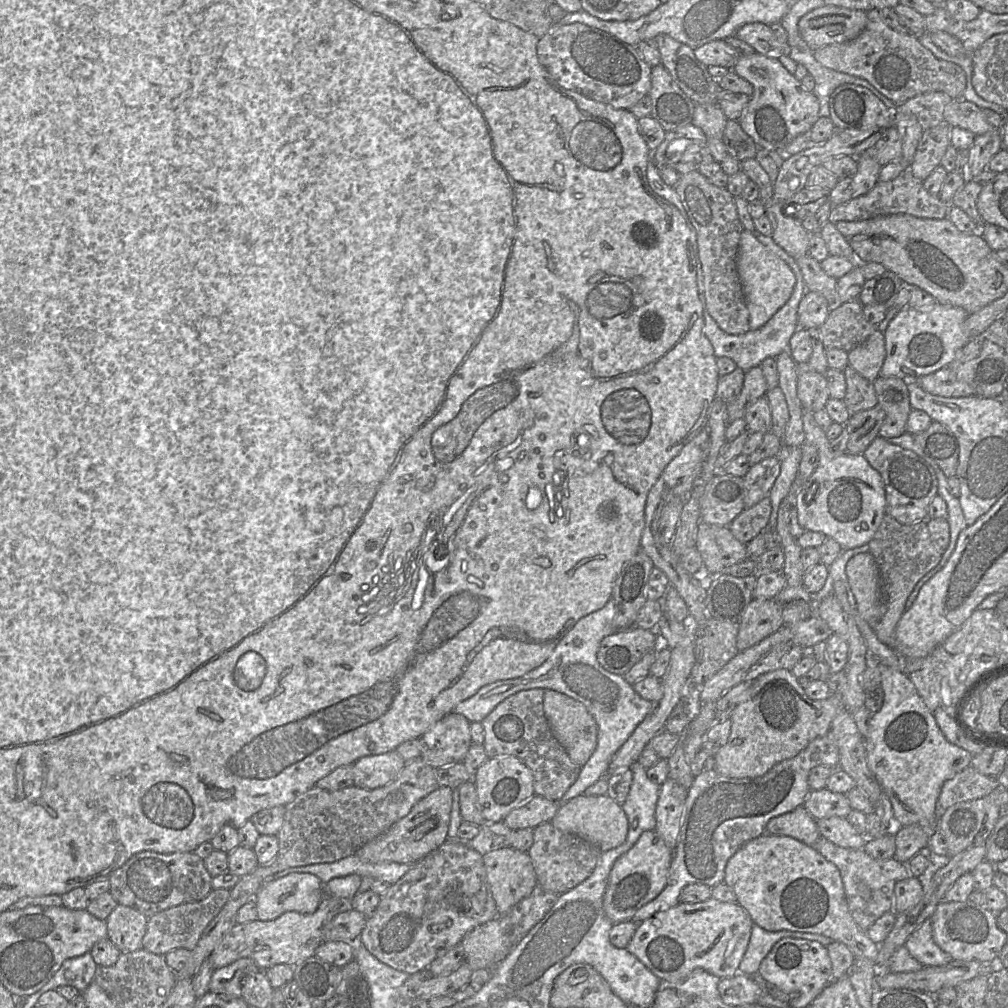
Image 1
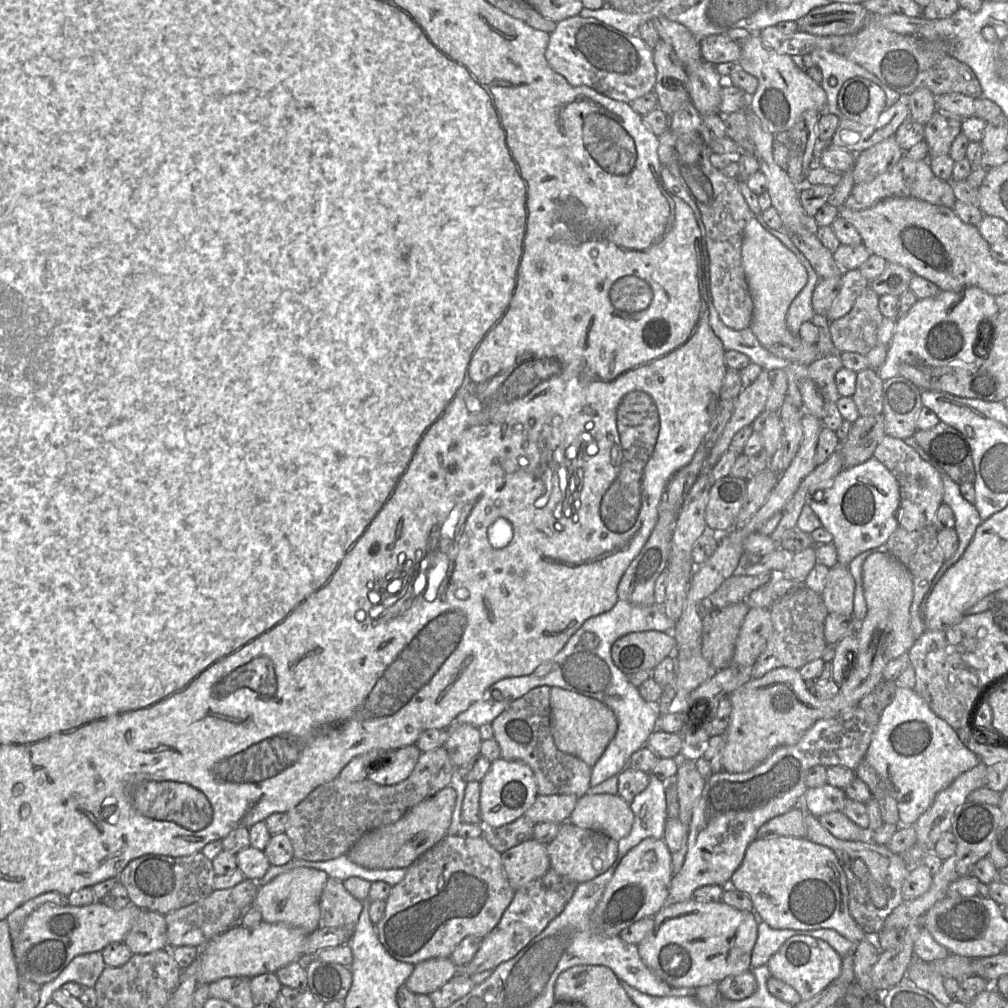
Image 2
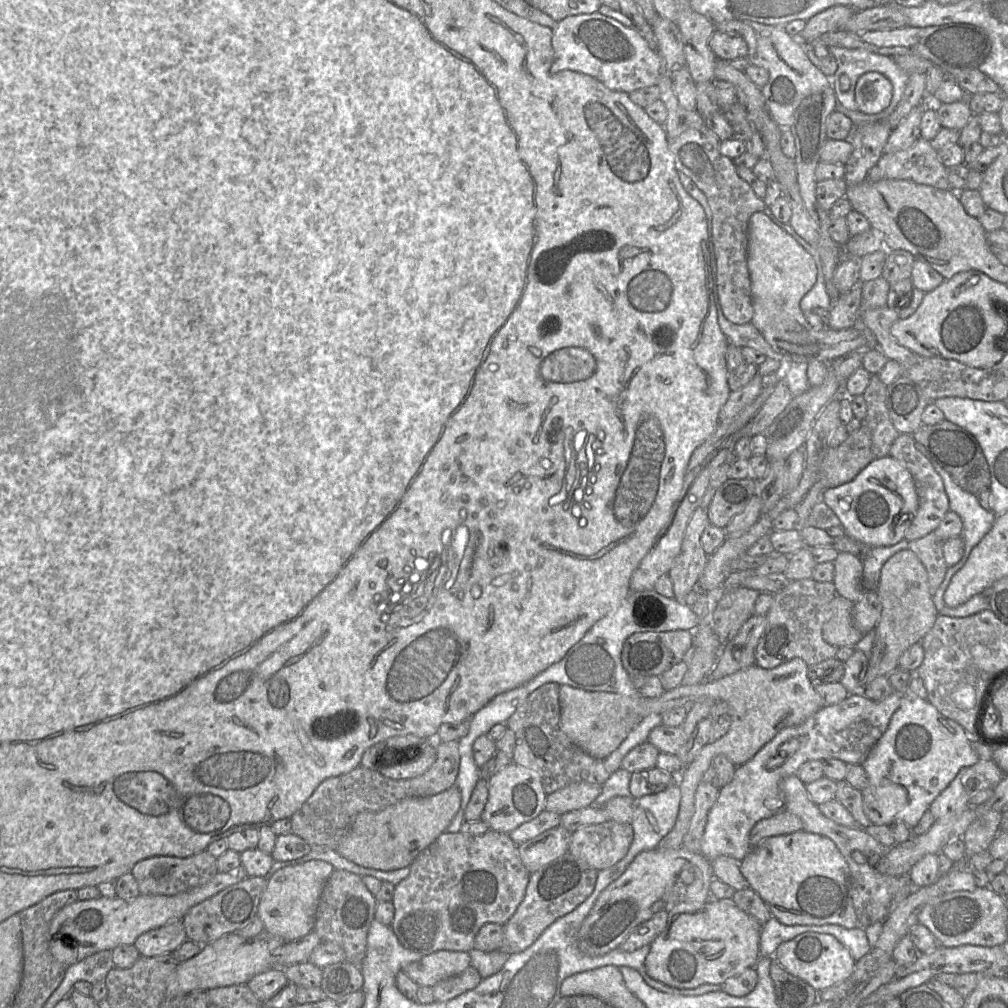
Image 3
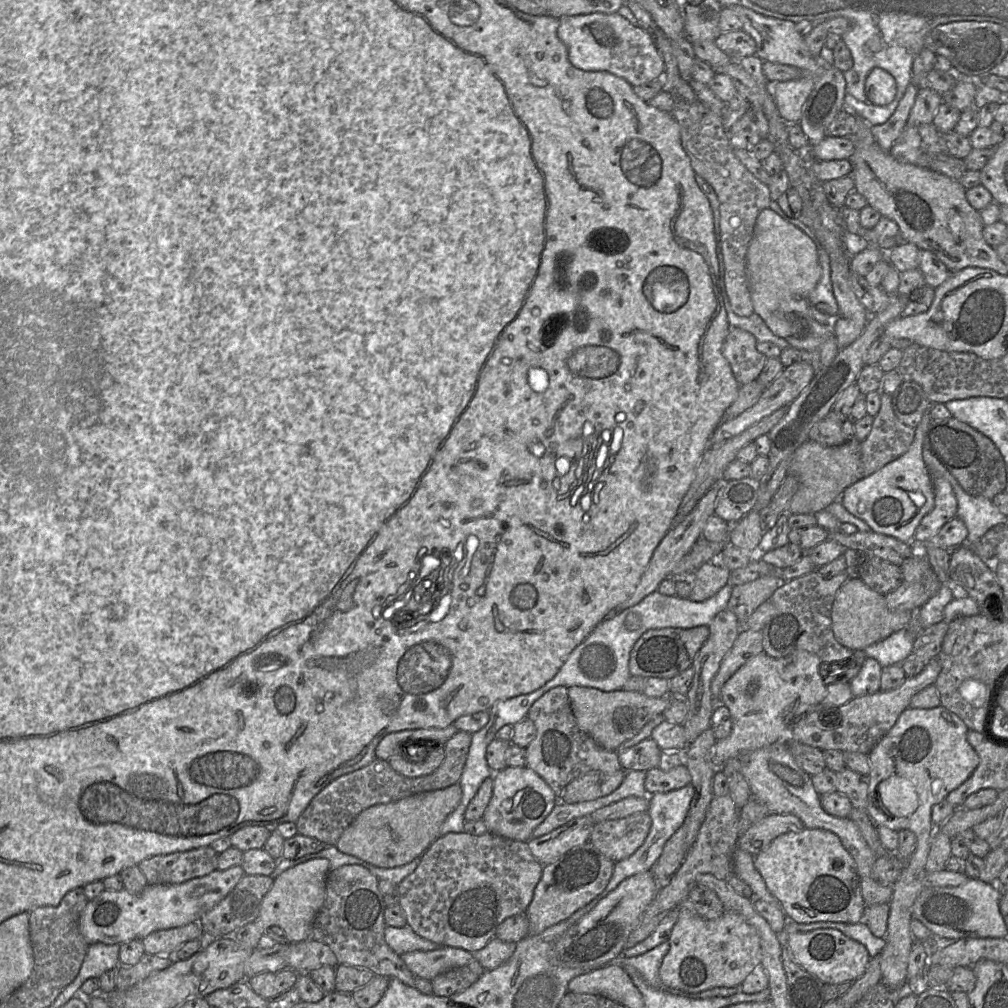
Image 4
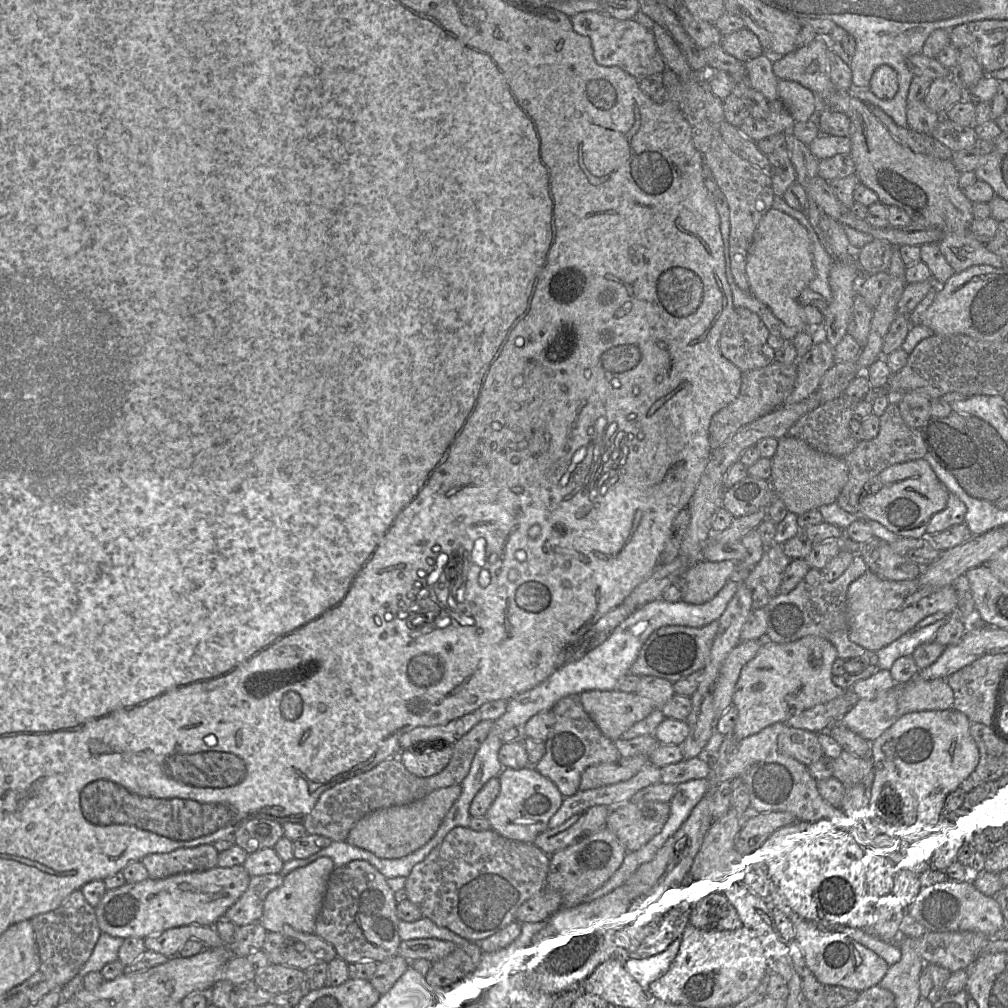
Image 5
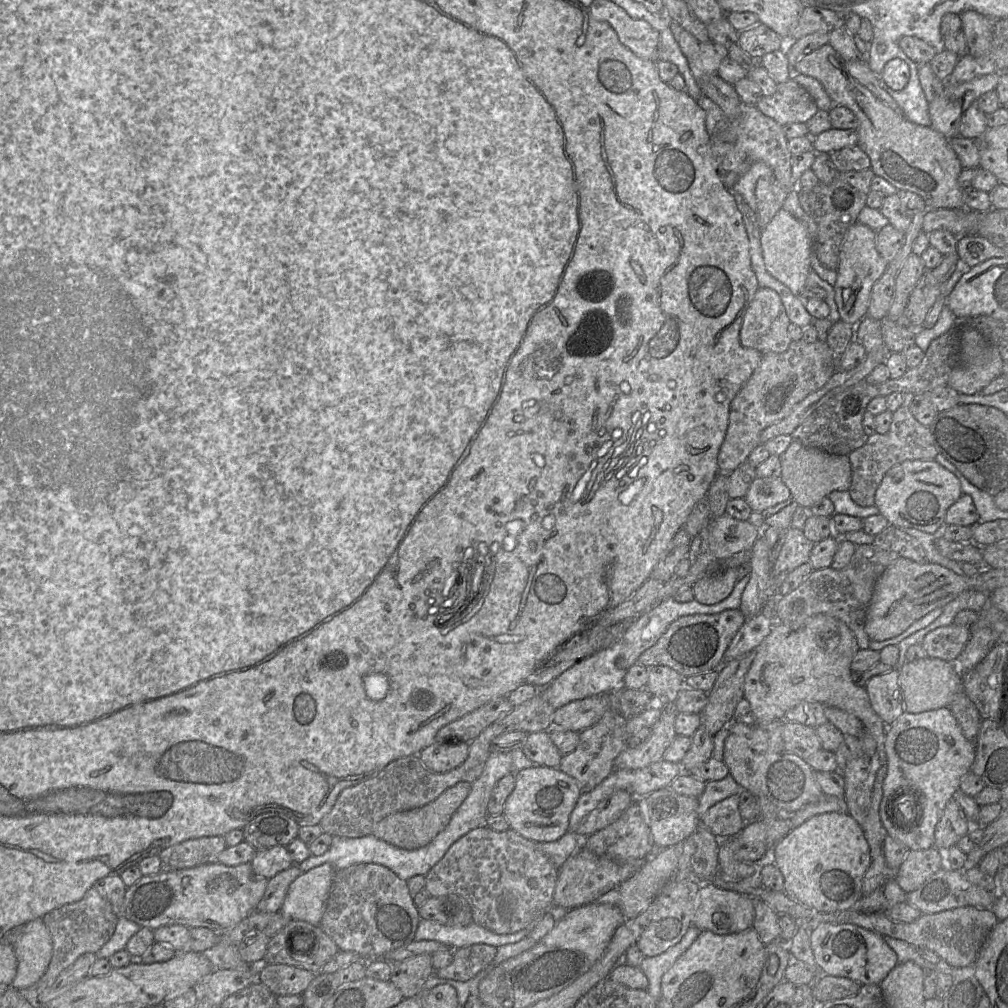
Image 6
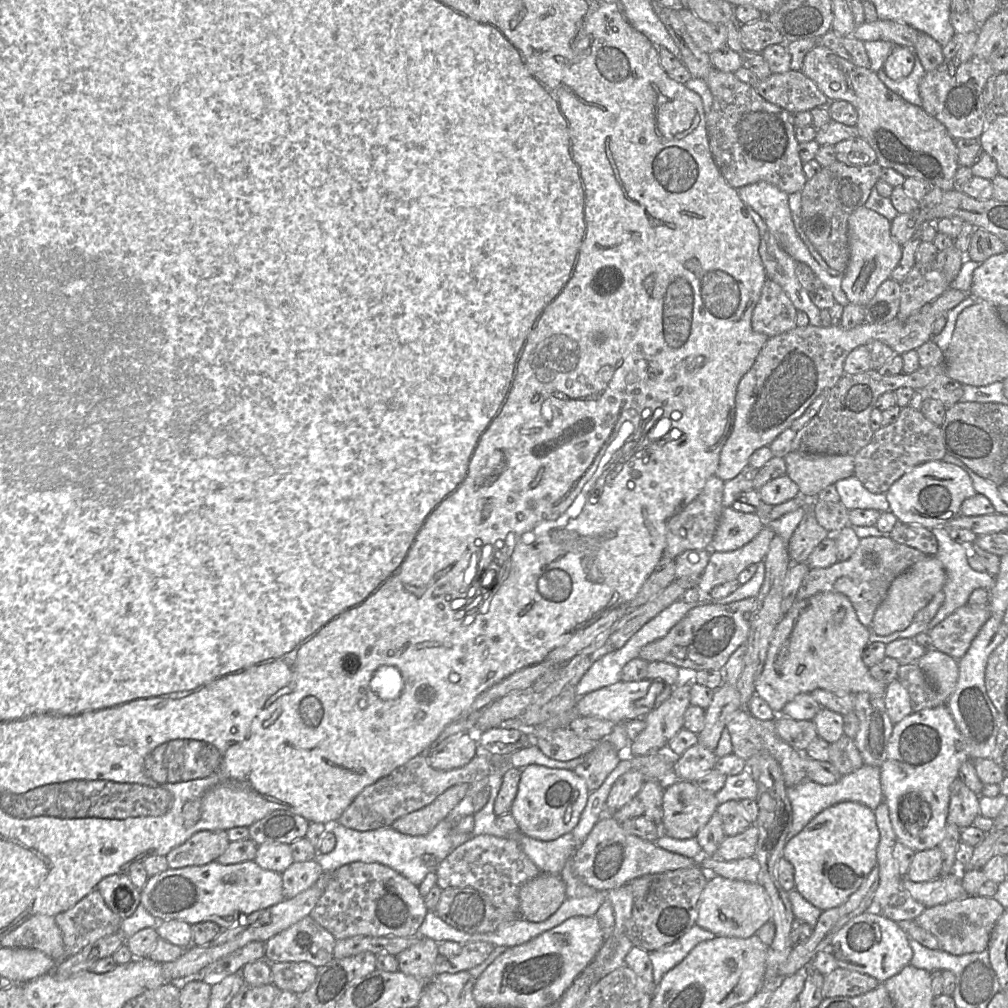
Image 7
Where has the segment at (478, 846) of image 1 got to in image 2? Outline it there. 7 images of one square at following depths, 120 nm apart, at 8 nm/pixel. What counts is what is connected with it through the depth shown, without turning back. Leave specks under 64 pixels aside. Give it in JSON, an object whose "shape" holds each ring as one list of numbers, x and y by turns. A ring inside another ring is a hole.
{"shape":[[526,816,499,827,484,827,482,836,498,852,503,853,512,847,532,839,535,824]]}

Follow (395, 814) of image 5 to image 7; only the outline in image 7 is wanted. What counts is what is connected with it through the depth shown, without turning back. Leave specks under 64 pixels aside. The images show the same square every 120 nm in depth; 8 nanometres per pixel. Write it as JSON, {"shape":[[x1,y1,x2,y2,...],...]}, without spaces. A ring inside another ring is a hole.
{"shape":[[468,783,451,786,430,804,395,820,391,827,410,836,423,836,430,833,465,797,469,787]]}

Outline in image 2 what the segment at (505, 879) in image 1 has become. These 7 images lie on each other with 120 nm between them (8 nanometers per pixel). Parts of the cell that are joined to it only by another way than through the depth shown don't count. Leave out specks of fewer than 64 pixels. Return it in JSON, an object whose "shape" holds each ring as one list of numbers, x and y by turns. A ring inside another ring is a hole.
{"shape":[[535,839,501,853,501,859,508,881,515,891,550,868,547,844]]}

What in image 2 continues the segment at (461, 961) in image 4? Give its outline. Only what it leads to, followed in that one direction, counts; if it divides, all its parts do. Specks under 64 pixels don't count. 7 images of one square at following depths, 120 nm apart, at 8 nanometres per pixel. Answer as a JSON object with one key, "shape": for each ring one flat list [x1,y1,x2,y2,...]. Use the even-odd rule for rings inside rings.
{"shape":[[431,958,415,965,404,985,414,994,429,995,458,973,458,967,447,958]]}

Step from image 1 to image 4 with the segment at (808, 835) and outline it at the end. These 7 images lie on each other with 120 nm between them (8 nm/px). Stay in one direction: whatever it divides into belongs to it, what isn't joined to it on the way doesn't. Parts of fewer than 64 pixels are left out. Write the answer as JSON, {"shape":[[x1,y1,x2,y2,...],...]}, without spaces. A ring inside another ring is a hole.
{"shape":[[768,814,739,836,737,848,755,856,779,835,804,827,802,821,792,814]]}

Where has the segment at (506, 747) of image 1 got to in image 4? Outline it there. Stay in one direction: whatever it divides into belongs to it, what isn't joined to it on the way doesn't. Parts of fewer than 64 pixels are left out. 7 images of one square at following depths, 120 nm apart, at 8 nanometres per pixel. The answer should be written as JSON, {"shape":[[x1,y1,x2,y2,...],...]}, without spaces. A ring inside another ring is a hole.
{"shape":[[557,686,537,699,530,707,527,718,536,728,535,738,525,747,526,766,537,773,558,798,573,779,590,771,613,773,621,768,616,751,601,747,577,725,572,712,568,689]]}

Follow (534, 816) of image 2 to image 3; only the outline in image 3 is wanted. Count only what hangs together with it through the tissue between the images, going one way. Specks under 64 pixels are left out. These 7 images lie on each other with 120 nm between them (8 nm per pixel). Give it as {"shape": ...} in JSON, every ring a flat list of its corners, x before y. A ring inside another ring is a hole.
{"shape":[[578,782,547,795,545,810,563,815,593,805,602,785]]}

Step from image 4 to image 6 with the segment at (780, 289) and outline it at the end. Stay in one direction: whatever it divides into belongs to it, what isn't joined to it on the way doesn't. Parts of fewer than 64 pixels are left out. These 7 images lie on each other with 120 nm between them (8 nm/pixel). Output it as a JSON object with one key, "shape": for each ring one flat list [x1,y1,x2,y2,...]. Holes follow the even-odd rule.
{"shape":[[779,210,761,233,762,254,767,271,795,295,801,295,811,270,813,238,806,225,787,211]]}

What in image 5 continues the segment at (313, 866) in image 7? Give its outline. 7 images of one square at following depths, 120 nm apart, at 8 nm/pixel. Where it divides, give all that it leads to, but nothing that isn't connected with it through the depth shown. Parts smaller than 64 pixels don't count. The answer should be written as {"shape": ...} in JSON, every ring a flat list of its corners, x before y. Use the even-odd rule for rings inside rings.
{"shape":[[280,873,251,877,247,890,227,910,223,919,239,927,260,922,267,895,282,885,283,880,284,876]]}

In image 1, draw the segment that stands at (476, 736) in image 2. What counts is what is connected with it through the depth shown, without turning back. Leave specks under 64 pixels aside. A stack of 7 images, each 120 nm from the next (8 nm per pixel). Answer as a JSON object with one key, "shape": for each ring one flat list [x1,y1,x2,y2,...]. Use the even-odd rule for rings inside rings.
{"shape":[[450,712,421,737,421,759,434,768,464,761,472,744,471,722,462,714]]}

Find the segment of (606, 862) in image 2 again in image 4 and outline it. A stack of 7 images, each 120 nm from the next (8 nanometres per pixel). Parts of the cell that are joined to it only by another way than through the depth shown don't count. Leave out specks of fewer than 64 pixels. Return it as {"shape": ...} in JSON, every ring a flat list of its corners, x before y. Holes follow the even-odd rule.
{"shape":[[647,812,595,823,588,842,617,862,631,856,644,843,651,823]]}

